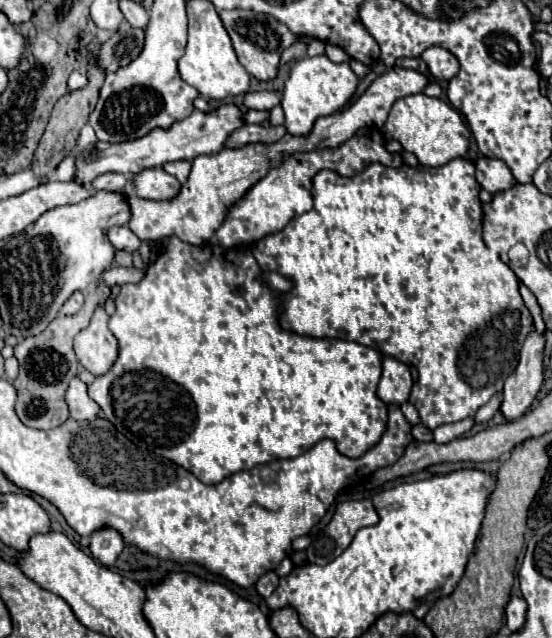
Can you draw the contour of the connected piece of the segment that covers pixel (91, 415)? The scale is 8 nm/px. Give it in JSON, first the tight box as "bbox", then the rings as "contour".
{"bbox":[66,378,100,422],"contour":[[[72,378],[68,392],[66,392],[66,402],[70,408],[70,416],[76,420],[92,422],[100,412],[100,406],[88,396],[86,384],[80,378]]]}

